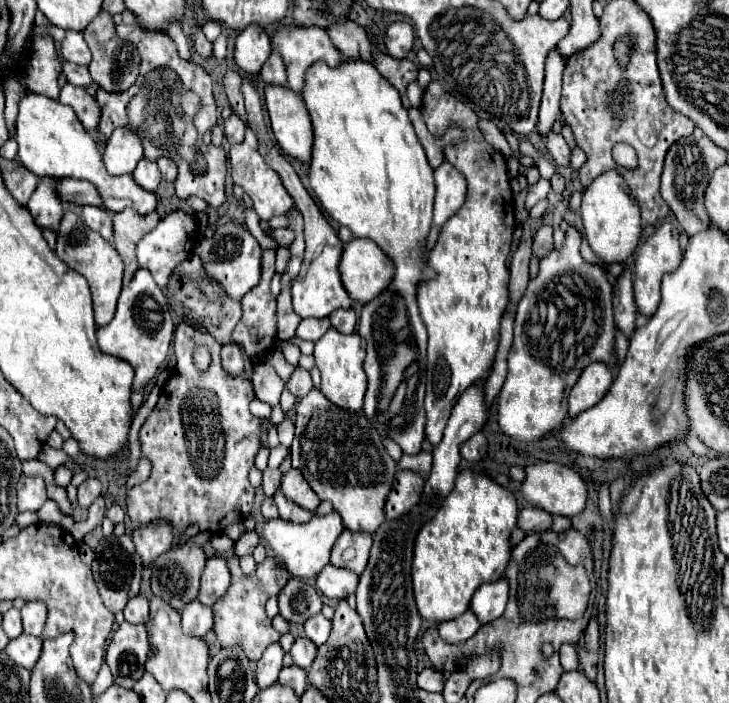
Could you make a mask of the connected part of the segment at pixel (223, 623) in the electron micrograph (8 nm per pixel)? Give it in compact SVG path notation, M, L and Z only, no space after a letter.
M236 556L228 558L228 566L232 572L232 584L230 584L228 592L218 600L218 604L212 606L212 610L214 610L214 632L216 632L216 638L222 644L222 648L242 644L248 660L258 662L262 652L266 650L266 646L280 640L280 632L274 630L272 620L266 616L264 604L270 596L276 596L280 592L280 588L288 582L290 572L280 562L276 562L274 558L266 558L262 564L256 566L254 574L250 574L250 576L242 572Z

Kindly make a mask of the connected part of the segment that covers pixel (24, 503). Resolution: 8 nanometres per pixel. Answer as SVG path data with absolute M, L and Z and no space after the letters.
M20 476L18 480L18 512L38 512L38 508L48 500L46 484L42 476Z

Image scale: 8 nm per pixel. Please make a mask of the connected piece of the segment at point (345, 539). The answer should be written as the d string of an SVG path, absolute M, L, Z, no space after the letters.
M344 530L332 552L330 564L338 568L350 568L356 574L362 574L370 558L370 548L372 548L372 534Z

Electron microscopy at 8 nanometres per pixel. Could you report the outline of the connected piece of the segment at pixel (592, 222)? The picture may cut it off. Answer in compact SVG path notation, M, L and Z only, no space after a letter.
M614 170L604 172L598 176L584 192L582 198L582 220L584 220L584 234L590 248L606 262L606 264L624 264L636 250L642 238L642 218L640 206L634 200L626 180Z

